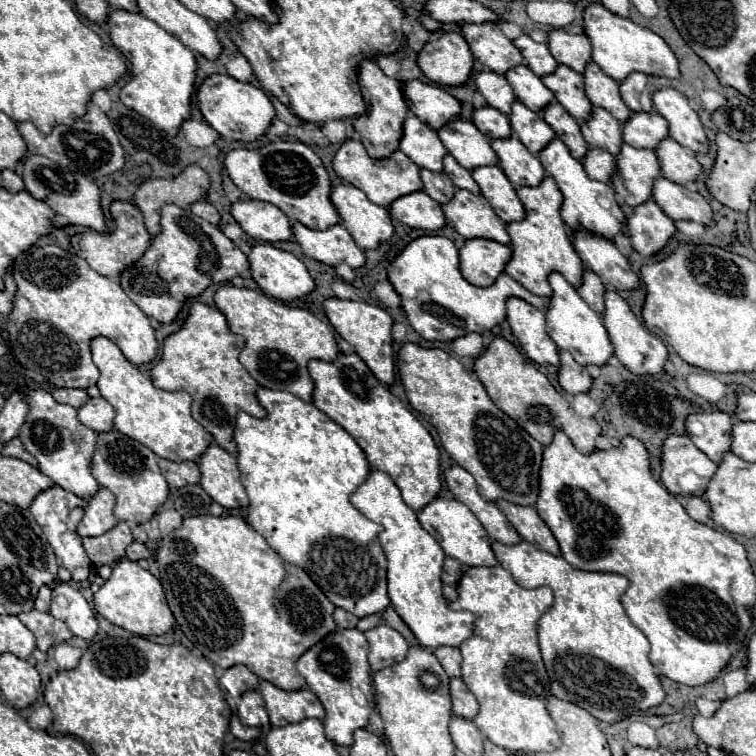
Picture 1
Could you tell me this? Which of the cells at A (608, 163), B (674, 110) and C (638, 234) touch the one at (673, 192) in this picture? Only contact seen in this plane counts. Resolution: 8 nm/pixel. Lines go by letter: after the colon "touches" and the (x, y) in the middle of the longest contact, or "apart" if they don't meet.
A: apart
B: apart
C: touches (662, 210)

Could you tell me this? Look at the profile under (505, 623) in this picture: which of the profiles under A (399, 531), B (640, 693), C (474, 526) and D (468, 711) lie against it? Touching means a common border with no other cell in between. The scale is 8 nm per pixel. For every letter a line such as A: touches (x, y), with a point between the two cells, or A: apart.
A: touches (466, 611)
B: touches (538, 620)
C: touches (483, 565)
D: touches (473, 694)

